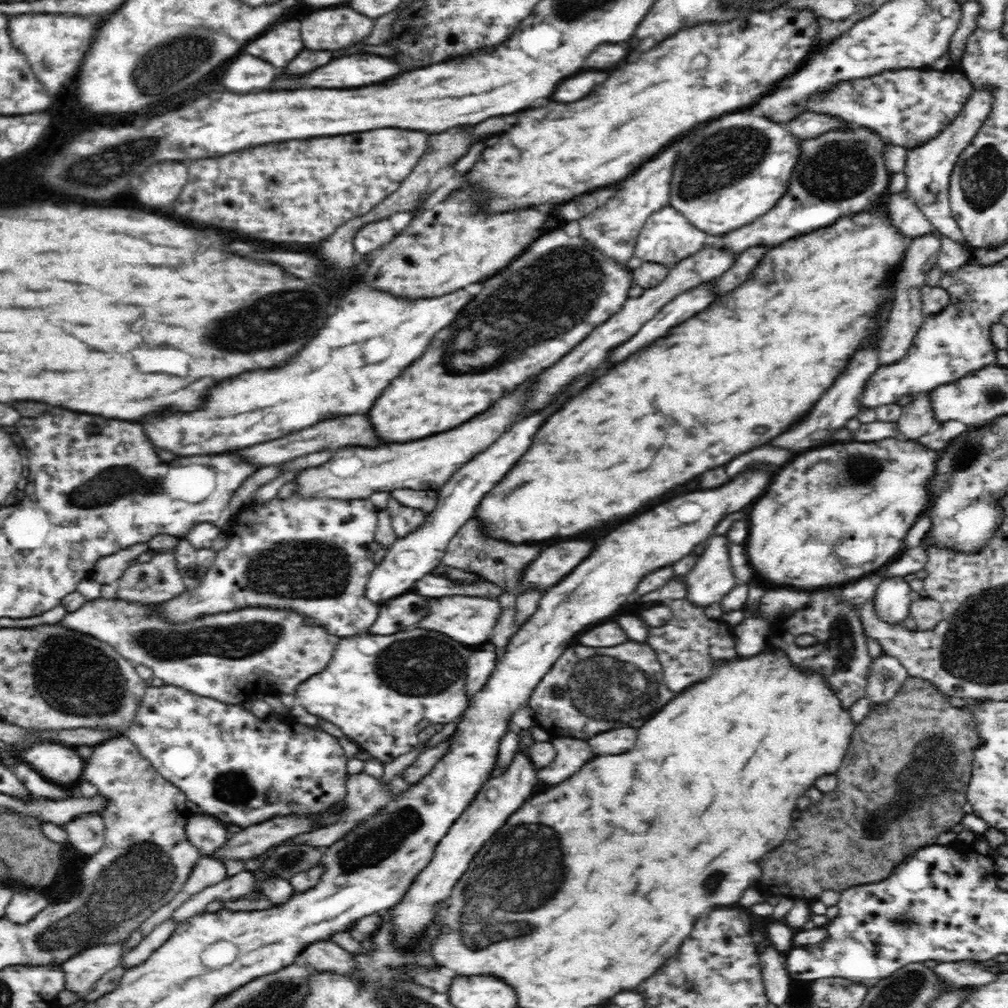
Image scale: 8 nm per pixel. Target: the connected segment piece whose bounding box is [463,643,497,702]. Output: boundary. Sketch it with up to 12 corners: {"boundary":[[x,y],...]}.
{"boundary":[[494,647],[468,658],[463,691],[469,702],[488,684],[497,666]]}

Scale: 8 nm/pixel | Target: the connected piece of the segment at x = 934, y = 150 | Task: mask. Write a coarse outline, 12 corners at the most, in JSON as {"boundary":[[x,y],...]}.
{"boundary":[[998,85],[974,87],[937,139],[908,149],[906,192],[946,238],[973,248],[949,207],[960,154],[990,118]]}

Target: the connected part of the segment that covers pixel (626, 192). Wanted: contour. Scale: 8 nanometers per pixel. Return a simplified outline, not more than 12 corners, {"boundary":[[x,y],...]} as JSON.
{"boundary":[[676,150],[578,220],[579,237],[625,266],[646,219],[669,205]]}

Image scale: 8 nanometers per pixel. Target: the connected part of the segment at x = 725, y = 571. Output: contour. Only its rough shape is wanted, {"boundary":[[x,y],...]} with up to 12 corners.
{"boundary":[[713,534],[704,556],[684,576],[698,608],[718,604],[741,584]]}

